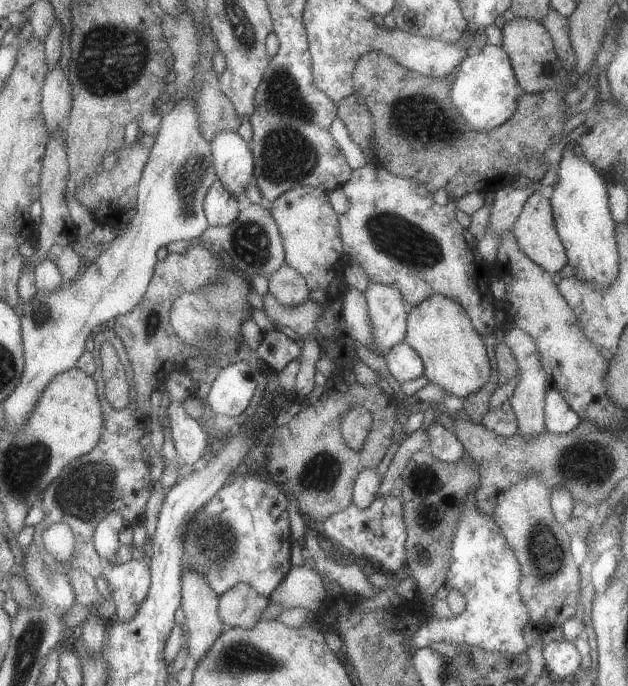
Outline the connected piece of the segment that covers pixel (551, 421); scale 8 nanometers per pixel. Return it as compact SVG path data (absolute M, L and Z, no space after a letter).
M548 388L544 400L544 423L547 431L560 435L571 432L577 424L577 413L555 389Z

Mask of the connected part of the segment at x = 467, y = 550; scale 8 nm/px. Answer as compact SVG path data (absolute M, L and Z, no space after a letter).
M474 494L465 500L457 518L449 556L451 562L445 572L444 586L447 590L463 594L463 612L451 618L433 618L421 624L413 638L409 638L409 644L418 649L441 642L447 645L476 646L487 652L524 655L526 642L523 626L530 622L530 618L519 596L520 566L494 521L477 510Z

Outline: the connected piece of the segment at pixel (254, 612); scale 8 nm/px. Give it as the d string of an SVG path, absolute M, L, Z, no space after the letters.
M239 582L219 595L217 612L223 624L249 629L261 618L268 603L268 598Z

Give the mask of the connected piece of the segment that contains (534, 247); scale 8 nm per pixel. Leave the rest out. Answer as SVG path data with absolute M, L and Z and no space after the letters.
M535 191L527 197L519 216L515 219L515 224L513 224L512 235L521 252L539 268L543 268L545 272L559 272L565 264L568 264L565 249L555 228L551 204L549 204L548 197L543 196L541 192Z

